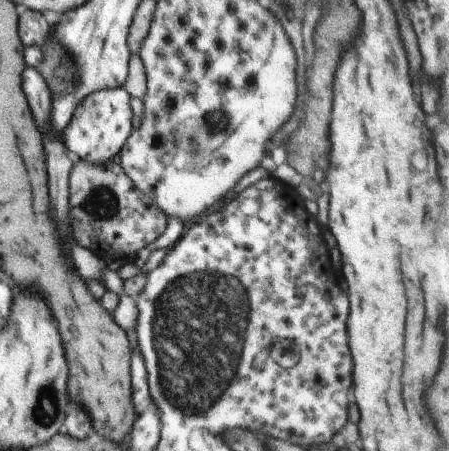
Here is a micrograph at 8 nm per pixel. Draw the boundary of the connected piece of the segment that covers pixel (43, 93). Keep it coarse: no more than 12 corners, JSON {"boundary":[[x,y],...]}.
{"boundary":[[26,68],[23,92],[41,130],[51,122],[52,94],[37,69]]}

